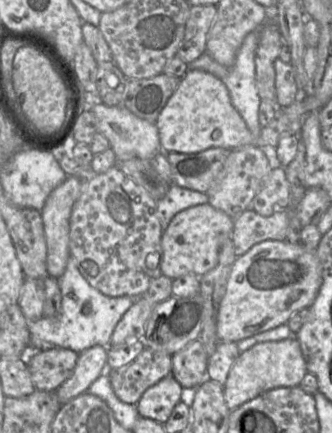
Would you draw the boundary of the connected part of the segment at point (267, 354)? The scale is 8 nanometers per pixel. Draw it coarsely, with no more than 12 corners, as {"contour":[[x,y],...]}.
{"contour":[[295,336],[239,354],[223,386],[232,411],[306,373]]}

